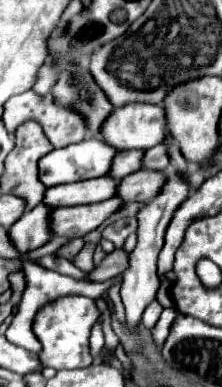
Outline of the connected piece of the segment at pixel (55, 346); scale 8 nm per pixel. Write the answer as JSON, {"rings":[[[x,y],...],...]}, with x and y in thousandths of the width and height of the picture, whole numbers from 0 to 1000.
{"rings":[[[306,762],[270,767],[216,788],[198,788],[162,819],[153,819],[153,866],[189,886],[180,933],[198,948],[243,953],[351,953],[396,948],[423,928],[405,917],[405,850],[450,819],[450,804],[432,798],[423,773],[369,767],[369,762]]]}

